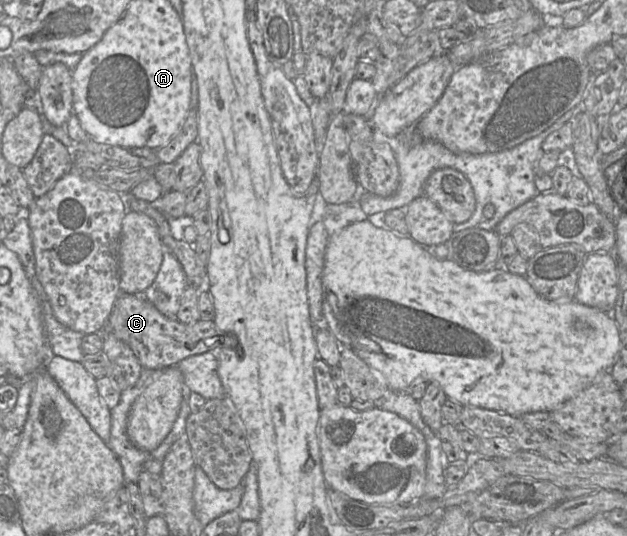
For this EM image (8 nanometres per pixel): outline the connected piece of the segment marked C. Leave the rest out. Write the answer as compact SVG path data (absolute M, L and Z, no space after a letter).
M121 293L108 319L107 329L132 349L144 369L175 366L190 356L218 348L221 339L214 321L199 320L194 324L183 324L176 318L163 315L142 294Z

